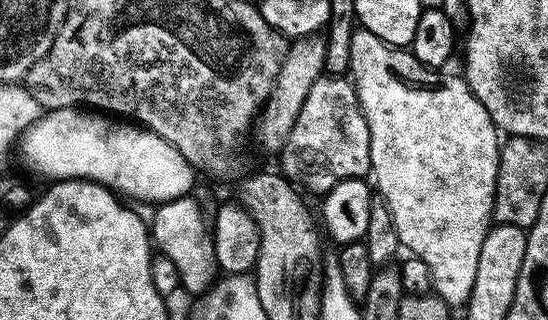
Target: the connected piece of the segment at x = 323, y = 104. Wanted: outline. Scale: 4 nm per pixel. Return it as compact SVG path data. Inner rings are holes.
M346 75L319 76L305 95L304 104L293 123L292 132L281 153L282 171L288 180L299 182L302 176L311 176L314 172L328 172L336 181L363 178L371 170L371 135L363 109L359 106L359 95L355 93L354 83Z

